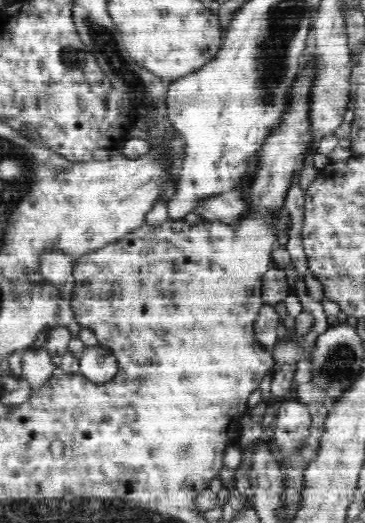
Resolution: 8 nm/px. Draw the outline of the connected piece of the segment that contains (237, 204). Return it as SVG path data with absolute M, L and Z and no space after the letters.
M235 187L231 191L205 199L201 203L201 207L197 207L194 212L207 222L223 222L227 225L235 225L249 213L249 207L251 207L251 203L247 199L247 193L243 199L241 191Z

